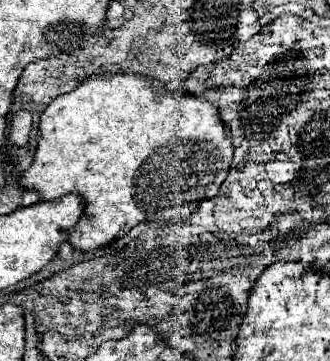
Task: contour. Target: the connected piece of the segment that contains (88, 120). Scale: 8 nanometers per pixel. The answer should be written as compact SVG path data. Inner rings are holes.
M91 74L87 78L81 80L81 84L67 94L57 96L41 114L41 122L39 122L39 130L41 130L41 138L37 142L37 152L33 158L33 164L29 166L29 170L25 172L25 176L21 178L21 186L23 188L35 188L41 194L41 200L53 200L59 196L65 196L69 192L81 194L87 202L85 212L81 216L81 220L77 222L73 234L69 236L69 242L73 244L73 248L77 250L95 250L99 246L109 244L111 240L125 236L133 226L137 226L139 222L145 220L183 220L187 216L191 216L191 212L195 210L195 206L207 198L213 198L219 194L221 184L227 178L227 172L231 168L231 160L233 160L233 144L231 144L231 132L229 128L221 122L217 106L205 98L193 96L187 90L179 88L179 90L167 90L161 82L147 78L147 76L139 76L139 74Z

